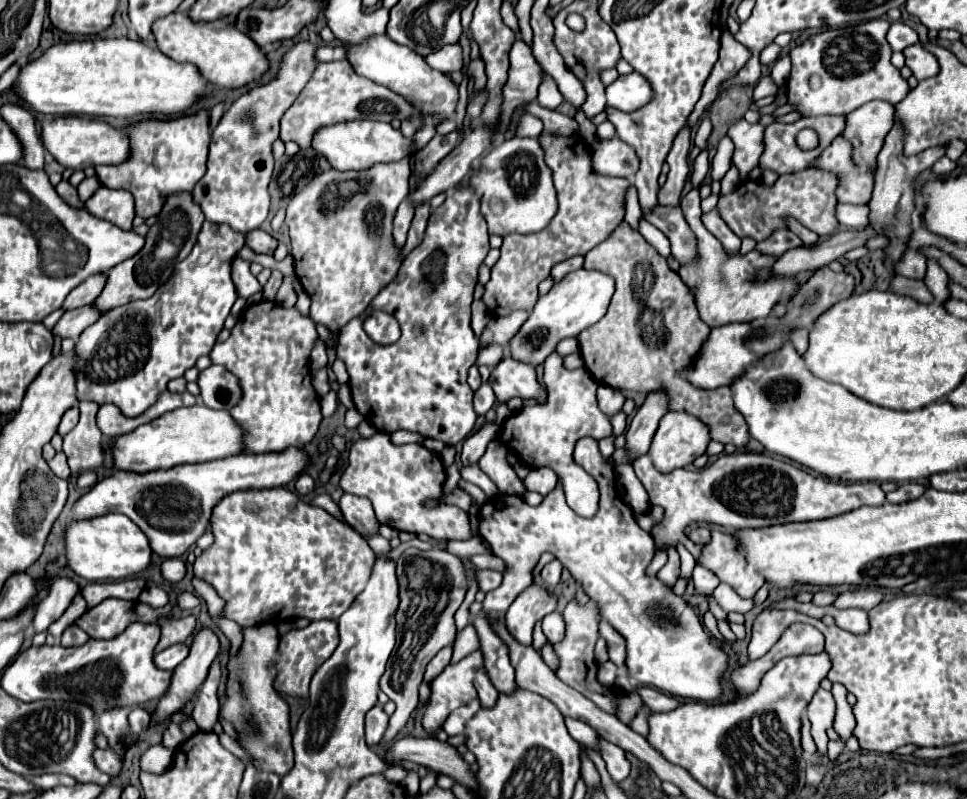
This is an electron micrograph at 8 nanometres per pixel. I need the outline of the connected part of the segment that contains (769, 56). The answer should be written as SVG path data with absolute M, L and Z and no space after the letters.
M771 43L771 45L767 45L767 47L759 53L759 59L761 59L763 65L771 65L771 63L775 63L775 59L777 59L779 55L781 55L781 47L775 45L775 43Z

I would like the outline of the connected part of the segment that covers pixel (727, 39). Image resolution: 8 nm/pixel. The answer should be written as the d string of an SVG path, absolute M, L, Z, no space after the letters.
M723 31L719 61L715 63L715 67L713 67L713 71L711 71L711 75L709 75L709 81L705 83L701 97L699 97L699 101L695 103L695 109L691 111L691 115L689 115L689 119L687 119L687 125L691 125L691 131L697 127L699 117L703 115L705 107L707 107L709 103L713 103L715 97L719 95L721 85L723 85L725 81L729 81L731 77L735 77L735 75L743 69L743 65L749 61L749 57L751 57L751 51L749 51L745 45L737 43L729 31Z

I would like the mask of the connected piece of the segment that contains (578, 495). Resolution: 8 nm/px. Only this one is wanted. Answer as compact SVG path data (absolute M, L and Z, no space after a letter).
M551 353L543 367L543 381L547 386L549 401L545 405L527 405L519 413L511 415L501 427L501 443L507 449L515 449L519 459L527 465L551 467L557 471L569 507L581 517L593 517L599 509L597 481L587 475L583 467L575 467L573 447L581 437L611 437L611 423L597 407L595 391L599 383L591 377L591 373L587 373L585 367L573 371L565 369L559 353Z

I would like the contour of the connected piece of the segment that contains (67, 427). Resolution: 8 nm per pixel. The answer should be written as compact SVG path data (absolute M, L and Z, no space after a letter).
M71 407L71 409L63 415L63 419L61 419L61 425L59 425L59 435L69 433L69 431L77 425L77 421L79 421L79 407Z

